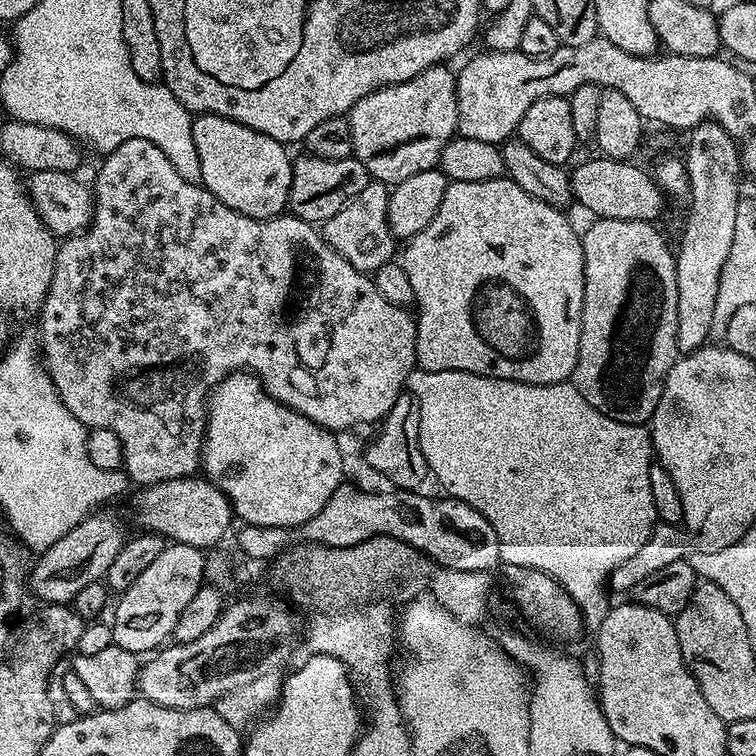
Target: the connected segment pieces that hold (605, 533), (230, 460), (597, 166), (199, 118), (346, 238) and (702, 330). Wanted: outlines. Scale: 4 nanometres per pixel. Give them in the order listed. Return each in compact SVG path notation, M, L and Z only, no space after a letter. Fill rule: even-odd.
M413 370L408 376L406 388L414 394L414 398L418 398L420 407L418 434L431 479L433 481L436 479L444 487L443 491L453 500L461 500L474 506L474 510L478 510L478 514L482 514L486 522L494 526L494 534L498 534L500 558L505 565L513 564L518 567L529 567L531 570L544 571L546 575L556 580L564 588L566 595L580 608L583 616L583 631L595 634L602 626L602 618L606 618L610 607L609 593L606 591L608 577L614 570L618 570L618 566L622 566L622 562L626 562L626 558L633 556L644 545L646 538L650 538L650 530L658 522L654 506L654 490L650 490L650 470L654 463L651 431L643 424L618 422L614 418L606 418L602 410L594 410L594 406L590 406L590 402L582 398L576 385L571 382L523 384L513 380L490 378L454 370L445 372Z
M241 370L227 376L222 383L212 389L206 407L208 418L204 430L204 447L200 449L200 468L202 469L204 479L209 480L211 484L216 486L226 496L229 503L232 504L232 511L237 521L244 520L240 522L243 522L245 525L278 526L279 528L287 528L289 530L303 529L304 525L309 524L320 513L322 506L326 506L326 502L330 502L334 490L338 490L338 486L345 483L344 456L340 453L339 442L336 441L339 439L329 432L327 428L319 428L310 418L298 414L294 409L287 408L284 404L279 404L264 389L264 385L261 384L259 378L252 375L251 372Z
M595 158L584 160L575 169L571 169L572 198L581 204L593 217L605 220L618 218L619 220L647 220L659 221L664 212L666 197L664 191L658 187L651 171L643 172L636 162L626 160L610 160Z
M214 114L197 115L192 121L192 133L194 134L194 146L198 150L198 162L202 162L200 179L203 187L208 188L210 194L214 194L214 198L218 198L218 202L230 206L230 210L238 210L238 214L249 216L250 218L258 218L259 220L269 220L272 216L279 216L288 208L288 195L290 194L294 160L293 157L288 157L289 149L285 145L280 144L277 140L270 138L266 134L258 134L258 130L250 130L250 126L242 126L242 122L234 122L230 118L222 118Z
M369 179L368 185L358 190L358 194L354 194L354 198L350 198L350 202L346 202L346 206L334 214L334 218L322 224L324 241L338 254L342 254L342 258L346 258L349 268L365 274L375 273L376 269L389 263L395 257L392 255L398 252L398 241L388 225L390 188L380 180L383 179Z
M712 120L702 121L687 136L688 146L682 159L687 166L690 212L675 253L678 278L678 332L675 340L681 355L696 351L708 341L719 278L731 249L736 206L742 195L738 189L742 158L735 137Z

